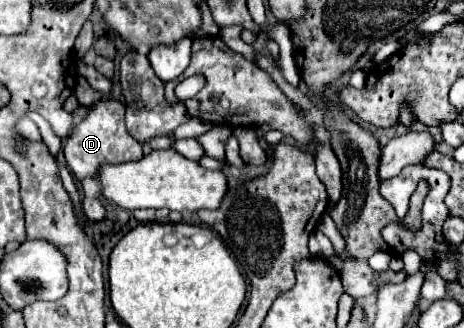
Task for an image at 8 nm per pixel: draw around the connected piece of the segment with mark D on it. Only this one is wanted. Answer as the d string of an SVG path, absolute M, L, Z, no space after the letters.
M102 98L100 102L96 102L90 114L78 126L74 126L74 132L68 136L64 146L64 156L70 172L78 180L96 176L98 166L102 164L122 164L122 162L140 160L142 146L126 132L124 126L124 104L112 98Z

